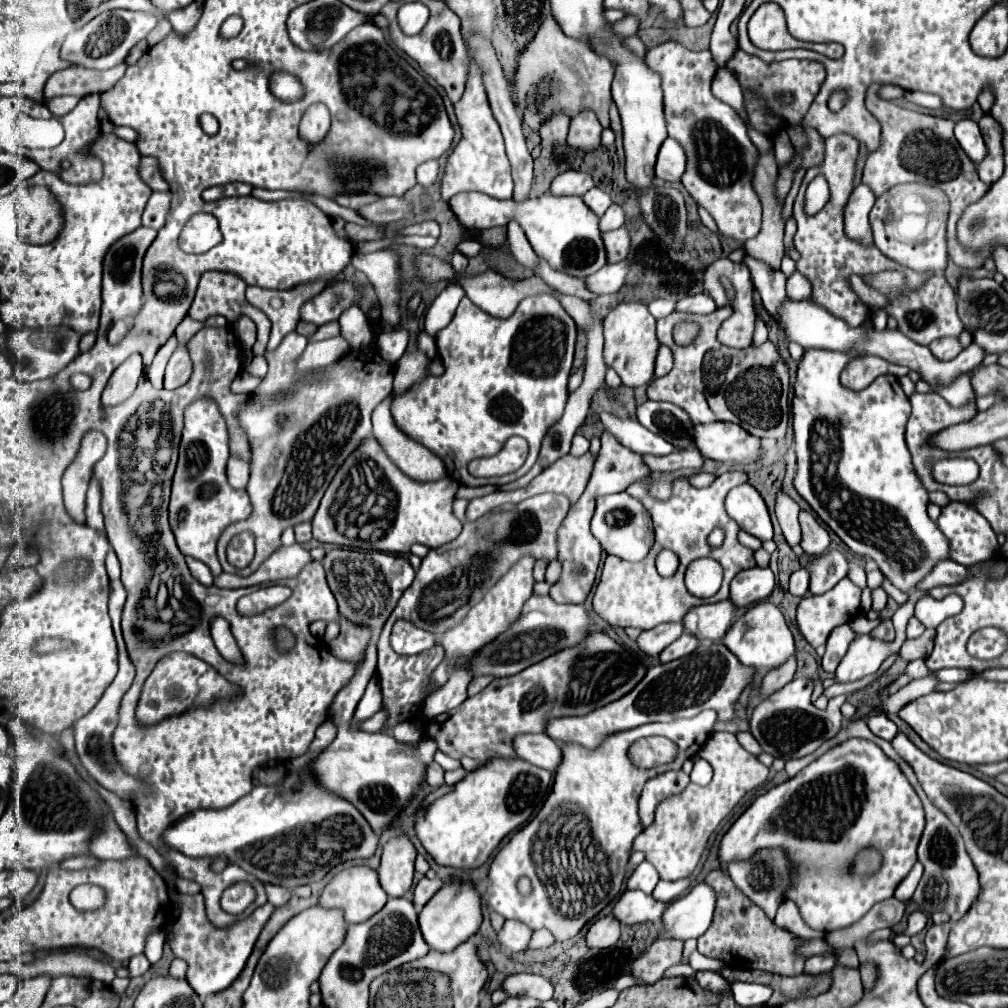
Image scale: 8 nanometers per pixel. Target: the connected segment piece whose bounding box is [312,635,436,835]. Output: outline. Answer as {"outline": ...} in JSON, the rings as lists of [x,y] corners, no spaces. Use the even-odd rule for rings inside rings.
{"outline":[[[372,635],[364,651],[364,659],[360,661],[360,667],[356,669],[354,677],[334,697],[334,703],[330,707],[330,719],[338,727],[338,737],[332,741],[328,749],[324,749],[318,755],[318,759],[312,765],[312,771],[318,775],[318,781],[324,787],[328,787],[332,793],[340,797],[344,795],[344,799],[354,803],[356,809],[366,817],[370,827],[380,835],[396,821],[396,817],[406,809],[406,805],[418,791],[426,767],[434,761],[436,743],[430,739],[420,739],[416,745],[406,745],[396,741],[390,733],[350,731],[353,712],[376,671],[376,641],[378,637]]]}

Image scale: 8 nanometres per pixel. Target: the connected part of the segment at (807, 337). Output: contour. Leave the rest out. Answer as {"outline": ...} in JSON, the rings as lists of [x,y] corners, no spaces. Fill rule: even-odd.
{"outline":[[[784,299],[784,303],[780,305],[780,321],[784,325],[786,337],[792,343],[802,345],[804,349],[828,349],[828,351],[854,351],[858,355],[870,355],[870,357],[880,357],[886,359],[888,363],[896,363],[896,365],[904,365],[910,367],[914,371],[918,371],[922,375],[924,381],[936,385],[936,383],[950,383],[954,377],[958,377],[960,373],[968,373],[972,371],[976,365],[982,363],[986,351],[978,345],[978,343],[970,343],[956,359],[944,363],[938,361],[928,347],[922,347],[918,343],[914,343],[910,337],[906,337],[902,331],[898,329],[882,329],[878,331],[876,327],[848,327],[848,323],[844,323],[842,319],[834,317],[830,311],[826,311],[826,307],[820,307],[816,303],[812,303],[810,299]]]}

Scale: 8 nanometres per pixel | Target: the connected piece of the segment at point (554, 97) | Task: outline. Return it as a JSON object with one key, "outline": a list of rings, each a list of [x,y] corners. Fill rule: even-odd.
{"outline":[[[548,17],[542,21],[534,41],[520,53],[518,73],[516,73],[516,101],[520,103],[520,111],[524,115],[524,123],[530,129],[538,129],[540,123],[552,115],[552,111],[564,111],[570,117],[576,111],[592,109],[598,115],[602,127],[610,127],[610,83],[614,77],[614,63],[606,57],[598,55],[588,47],[588,43],[580,43],[578,39],[566,37],[558,23]]]}

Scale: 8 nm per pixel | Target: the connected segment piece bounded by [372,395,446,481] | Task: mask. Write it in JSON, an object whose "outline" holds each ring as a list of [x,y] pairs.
{"outline":[[[394,395],[384,399],[384,403],[380,403],[380,407],[376,407],[376,411],[372,413],[374,437],[382,443],[386,455],[412,479],[434,481],[446,477],[446,467],[438,455],[430,453],[418,441],[396,429],[390,411],[392,399]]]}

